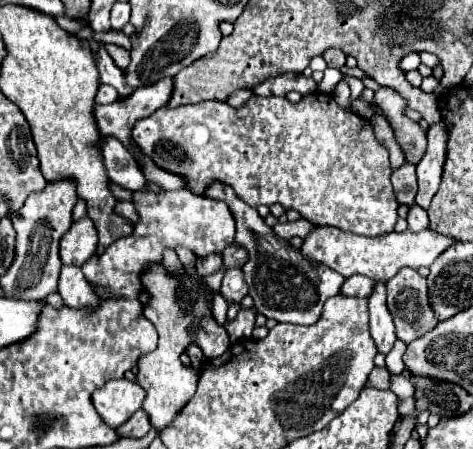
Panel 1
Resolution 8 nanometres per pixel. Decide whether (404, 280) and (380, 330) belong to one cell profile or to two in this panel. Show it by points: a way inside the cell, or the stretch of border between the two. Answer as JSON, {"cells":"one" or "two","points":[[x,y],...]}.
{"cells":"two","points":[[385,282],[386,306],[389,308],[389,313],[392,315],[393,323],[396,327],[397,339]]}

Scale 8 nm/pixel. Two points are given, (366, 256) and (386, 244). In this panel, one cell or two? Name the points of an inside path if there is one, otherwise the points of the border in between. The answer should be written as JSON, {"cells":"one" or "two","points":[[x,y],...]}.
{"cells":"one","points":[[376,249]]}

